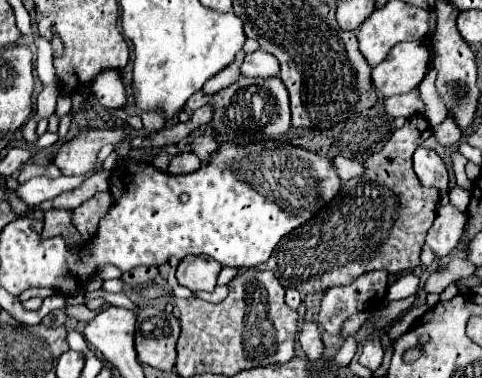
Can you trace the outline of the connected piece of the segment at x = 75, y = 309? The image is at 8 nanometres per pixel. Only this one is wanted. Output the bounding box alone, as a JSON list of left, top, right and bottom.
[65,304,100,322]

